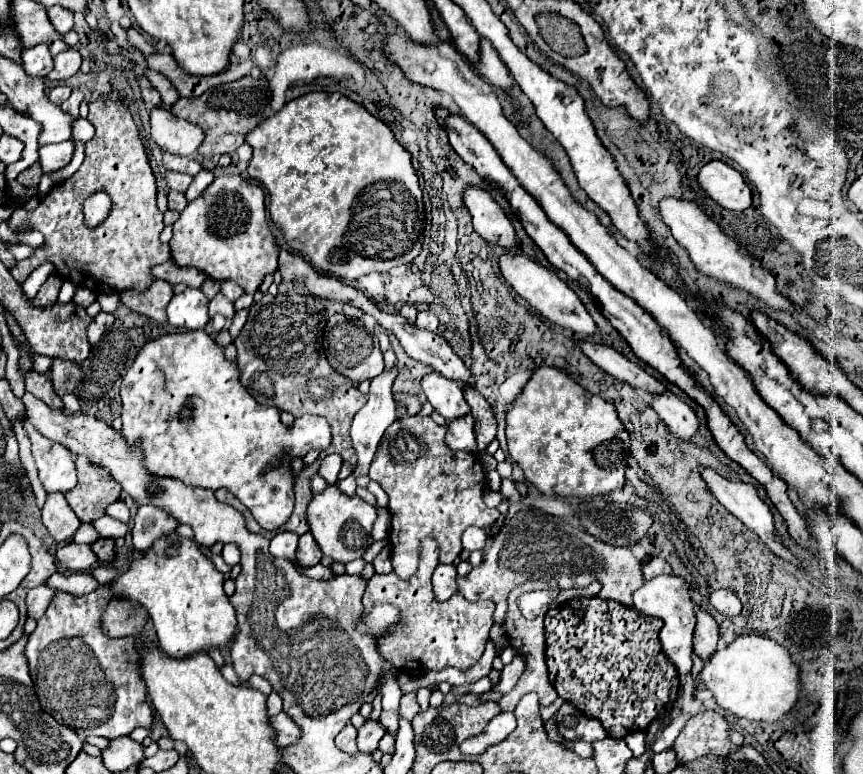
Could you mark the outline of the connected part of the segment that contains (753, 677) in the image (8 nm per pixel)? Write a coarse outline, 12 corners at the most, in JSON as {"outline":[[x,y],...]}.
{"outline":[[738,636],[700,680],[736,718],[778,724],[800,670],[770,638]]}

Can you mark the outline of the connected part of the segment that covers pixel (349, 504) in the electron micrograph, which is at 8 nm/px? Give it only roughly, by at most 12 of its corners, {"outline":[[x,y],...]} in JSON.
{"outline":[[336,484],[306,510],[324,556],[352,562],[372,544],[376,508]]}

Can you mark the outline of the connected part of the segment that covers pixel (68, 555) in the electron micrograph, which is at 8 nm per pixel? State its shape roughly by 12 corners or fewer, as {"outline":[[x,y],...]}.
{"outline":[[68,544],[56,552],[64,572],[84,572],[96,564],[88,544]]}

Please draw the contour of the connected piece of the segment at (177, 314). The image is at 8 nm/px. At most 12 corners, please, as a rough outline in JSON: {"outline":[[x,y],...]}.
{"outline":[[186,288],[168,304],[168,322],[180,330],[210,320],[202,290]]}

